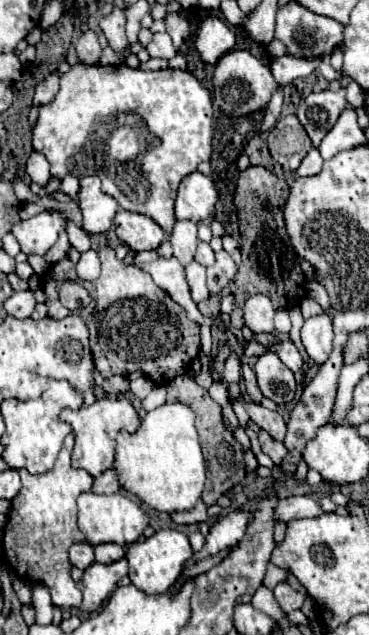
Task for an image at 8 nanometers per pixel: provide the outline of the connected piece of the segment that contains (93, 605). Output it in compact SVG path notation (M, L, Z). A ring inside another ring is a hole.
M120 559L120 561L110 563L110 565L92 563L90 567L86 567L84 569L84 577L78 583L78 589L84 595L80 611L84 611L84 613L98 611L102 601L106 601L112 595L112 591L116 589L116 583L126 573L128 573L126 559Z

